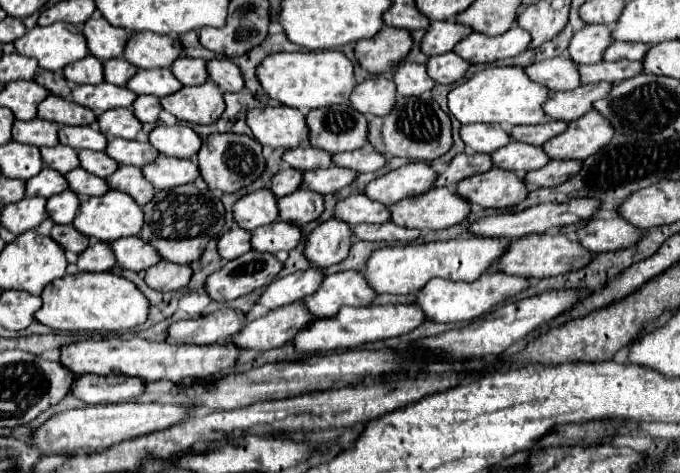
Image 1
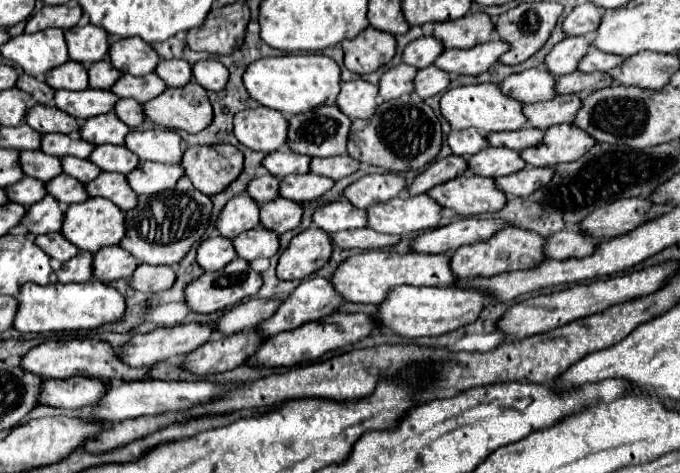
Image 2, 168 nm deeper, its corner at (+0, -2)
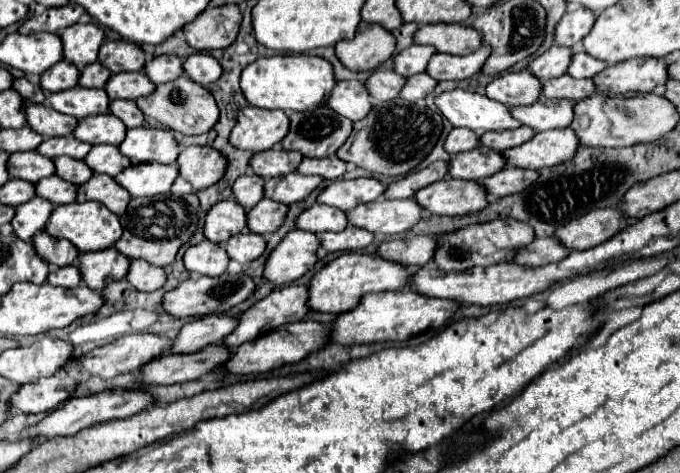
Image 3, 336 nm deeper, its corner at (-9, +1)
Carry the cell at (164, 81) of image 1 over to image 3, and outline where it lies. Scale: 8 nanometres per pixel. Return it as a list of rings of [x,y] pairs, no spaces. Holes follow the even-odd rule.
[[[144,71],[138,73],[116,73],[106,83],[106,93],[110,95],[136,95],[144,97],[156,91],[156,85],[148,79]]]

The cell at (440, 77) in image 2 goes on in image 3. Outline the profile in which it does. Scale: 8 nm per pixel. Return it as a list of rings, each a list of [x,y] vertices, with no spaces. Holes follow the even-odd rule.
[[[426,71],[420,75],[412,75],[412,77],[408,77],[404,89],[400,91],[400,97],[406,101],[412,101],[412,103],[418,103],[428,93],[432,93],[436,85],[438,85],[438,81],[434,77],[430,77]]]

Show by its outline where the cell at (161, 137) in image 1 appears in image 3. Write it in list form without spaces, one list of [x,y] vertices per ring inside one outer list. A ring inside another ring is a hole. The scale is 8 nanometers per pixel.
[[[152,127],[128,129],[120,151],[130,157],[132,163],[176,163],[176,157],[180,153],[178,141],[174,139],[172,131]]]

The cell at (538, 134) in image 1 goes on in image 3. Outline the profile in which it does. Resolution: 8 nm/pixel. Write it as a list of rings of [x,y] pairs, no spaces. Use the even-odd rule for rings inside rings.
[[[522,125],[522,127],[512,129],[512,131],[488,131],[480,137],[480,143],[502,153],[506,149],[512,149],[512,147],[518,147],[518,145],[530,141],[534,135],[536,135],[536,131]]]

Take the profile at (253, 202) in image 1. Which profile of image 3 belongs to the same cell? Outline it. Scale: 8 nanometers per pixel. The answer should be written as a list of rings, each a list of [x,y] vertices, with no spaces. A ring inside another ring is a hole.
[[[226,199],[216,203],[204,223],[204,235],[208,241],[214,243],[226,243],[232,235],[244,231],[248,225],[248,215],[246,209],[236,201],[236,199]]]

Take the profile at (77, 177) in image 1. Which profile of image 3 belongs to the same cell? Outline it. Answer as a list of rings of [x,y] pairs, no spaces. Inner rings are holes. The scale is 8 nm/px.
[[[58,175],[46,177],[46,179],[36,183],[36,195],[52,201],[54,205],[74,203],[76,201],[76,191],[78,191],[78,185],[66,181],[62,177],[58,177]]]

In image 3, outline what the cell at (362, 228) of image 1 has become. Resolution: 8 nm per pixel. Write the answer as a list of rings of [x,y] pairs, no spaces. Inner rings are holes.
[[[348,225],[340,233],[320,233],[320,243],[328,251],[356,251],[364,249],[374,241],[374,233],[360,229],[356,225]]]

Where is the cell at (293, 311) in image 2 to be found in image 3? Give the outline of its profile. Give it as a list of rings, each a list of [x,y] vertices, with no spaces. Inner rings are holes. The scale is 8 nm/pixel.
[[[290,285],[284,289],[274,289],[268,297],[264,297],[262,301],[254,303],[250,309],[246,309],[240,315],[240,325],[234,329],[234,333],[228,335],[228,339],[224,339],[226,345],[232,345],[234,349],[240,347],[246,341],[254,341],[260,335],[264,335],[264,331],[272,331],[278,329],[284,323],[292,323],[292,321],[300,321],[304,319],[304,315],[310,313],[310,305],[308,305],[308,285]]]

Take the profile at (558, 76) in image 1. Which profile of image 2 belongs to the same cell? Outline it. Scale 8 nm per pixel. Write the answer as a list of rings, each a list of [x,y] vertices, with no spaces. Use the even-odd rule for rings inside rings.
[[[531,68],[525,72],[509,74],[501,84],[501,92],[523,102],[545,102],[555,98],[555,78],[549,72],[543,72],[539,68]]]

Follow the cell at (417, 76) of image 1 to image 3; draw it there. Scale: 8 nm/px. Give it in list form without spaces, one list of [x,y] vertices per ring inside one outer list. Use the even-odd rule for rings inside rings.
[[[378,69],[366,81],[366,87],[368,87],[368,93],[370,93],[372,99],[376,99],[376,101],[392,101],[392,99],[398,97],[404,83],[406,83],[406,77],[402,77],[400,73]]]

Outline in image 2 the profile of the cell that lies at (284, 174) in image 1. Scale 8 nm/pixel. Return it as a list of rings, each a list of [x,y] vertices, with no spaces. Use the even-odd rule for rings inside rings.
[[[261,172],[259,176],[255,176],[247,184],[247,194],[259,204],[275,200],[275,198],[279,198],[279,180],[275,176],[271,176],[271,174]]]

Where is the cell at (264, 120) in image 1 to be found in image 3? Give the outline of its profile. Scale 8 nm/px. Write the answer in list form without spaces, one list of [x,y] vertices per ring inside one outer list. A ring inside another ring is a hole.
[[[244,107],[238,113],[238,123],[230,133],[230,143],[238,149],[260,153],[272,149],[288,135],[290,119],[284,111],[268,111],[260,107]]]

